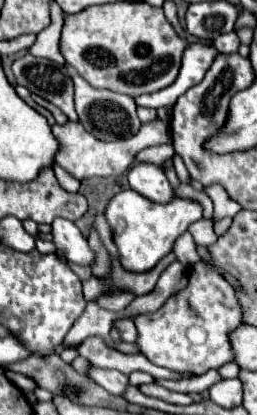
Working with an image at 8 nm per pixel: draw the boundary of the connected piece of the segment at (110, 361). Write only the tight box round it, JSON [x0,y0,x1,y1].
[77,337,189,379]

